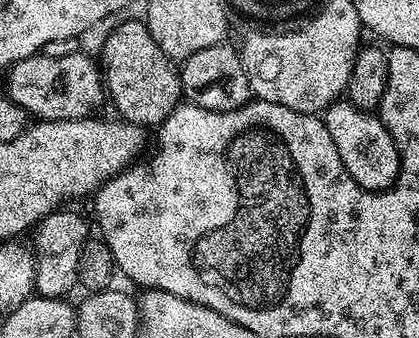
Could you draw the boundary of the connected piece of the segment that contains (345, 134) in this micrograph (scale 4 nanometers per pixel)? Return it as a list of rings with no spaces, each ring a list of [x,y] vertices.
[[[342,98],[325,109],[323,122],[327,126],[327,134],[331,134],[331,142],[335,142],[341,165],[362,190],[383,192],[397,181],[401,172],[401,155],[380,115],[364,112]]]

